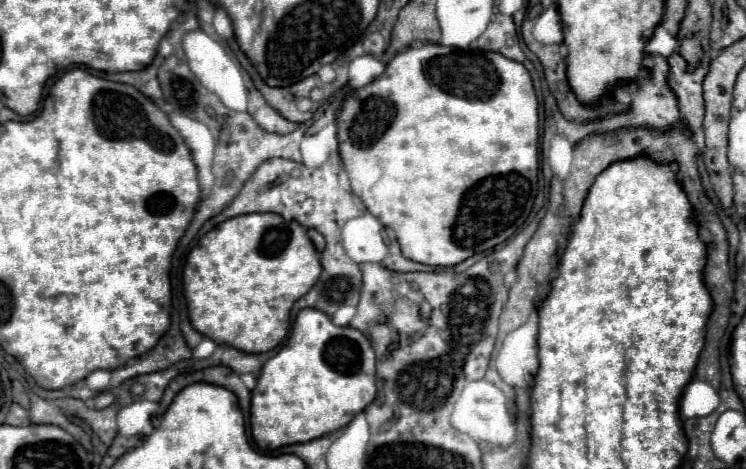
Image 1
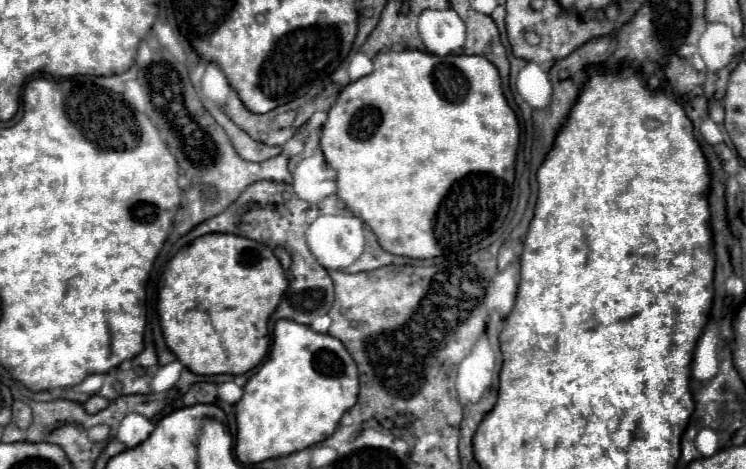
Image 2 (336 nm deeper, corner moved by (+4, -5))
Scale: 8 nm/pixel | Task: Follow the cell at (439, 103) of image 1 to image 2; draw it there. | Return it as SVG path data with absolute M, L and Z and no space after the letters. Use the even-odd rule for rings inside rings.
M388 49L388 51L380 51L374 57L374 71L370 75L342 89L336 105L328 111L328 121L322 127L320 147L328 165L332 165L332 169L336 169L338 173L338 197L346 203L352 215L360 217L374 231L380 247L392 255L402 255L410 259L432 259L452 251L468 249L480 243L496 229L500 229L510 207L518 141L520 141L518 117L508 105L502 93L500 73L490 61L484 61L484 57L468 57L468 55L436 57L428 51L418 51L418 49L402 49L402 51Z

